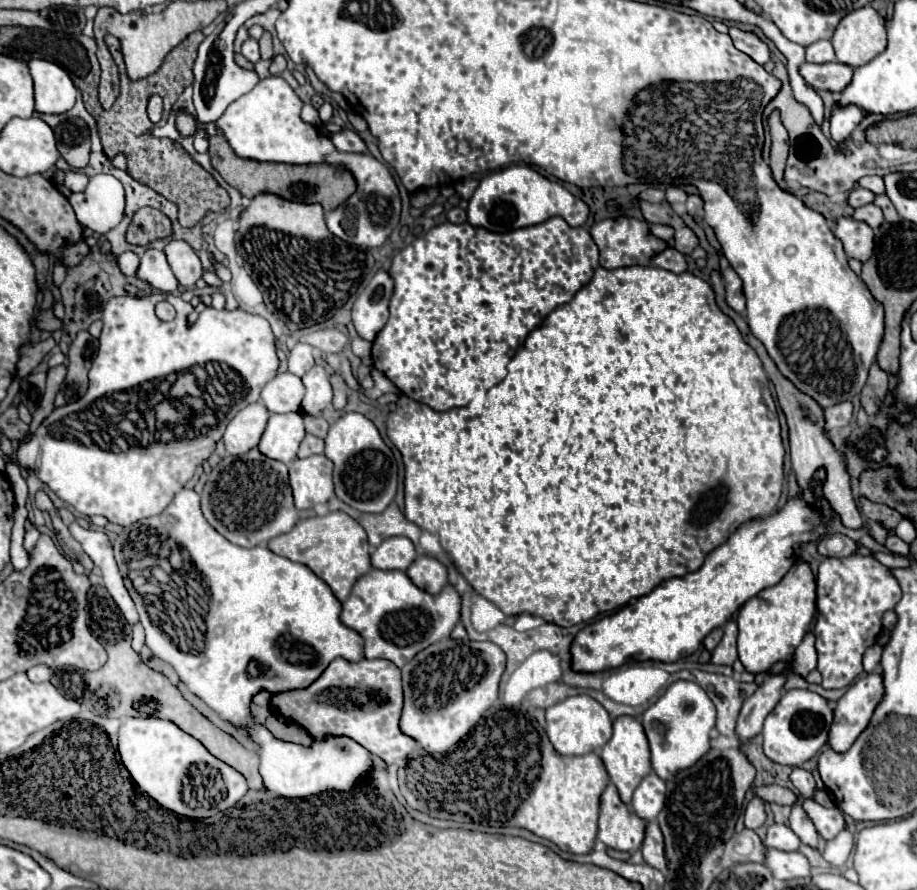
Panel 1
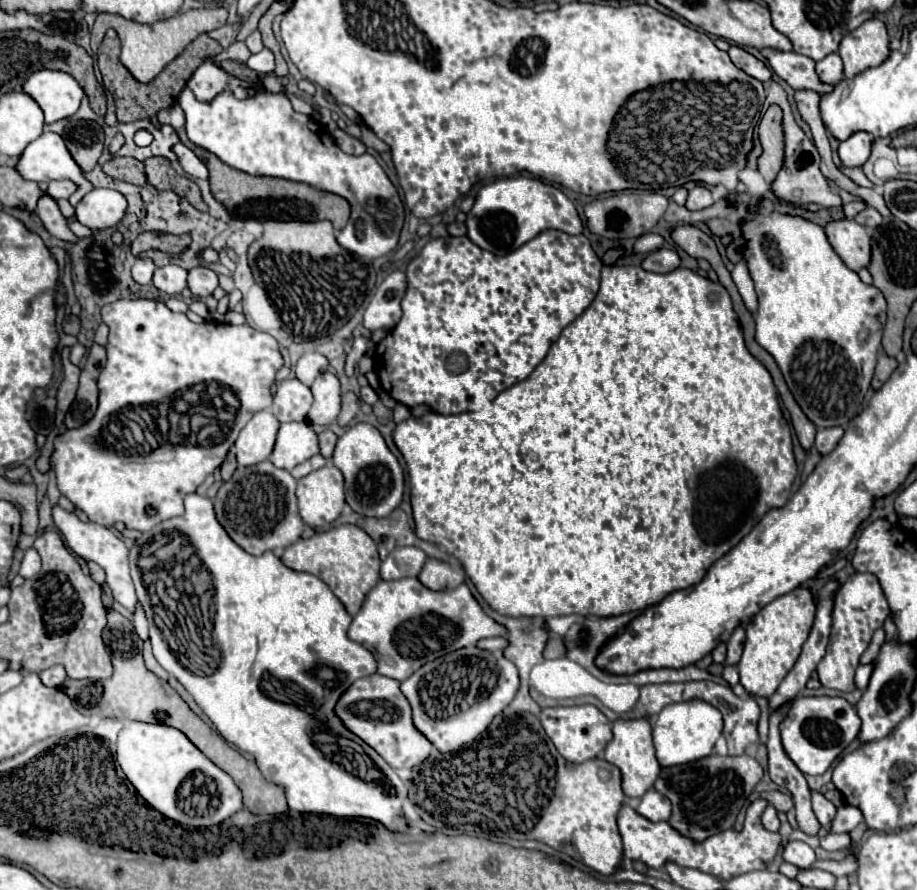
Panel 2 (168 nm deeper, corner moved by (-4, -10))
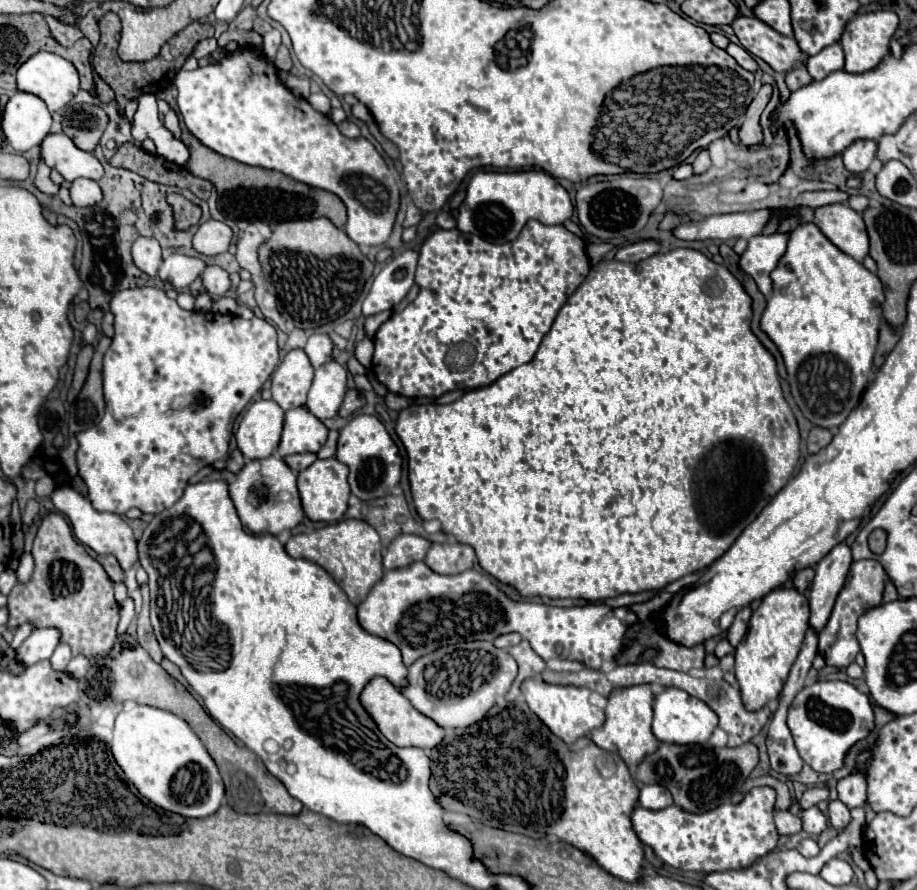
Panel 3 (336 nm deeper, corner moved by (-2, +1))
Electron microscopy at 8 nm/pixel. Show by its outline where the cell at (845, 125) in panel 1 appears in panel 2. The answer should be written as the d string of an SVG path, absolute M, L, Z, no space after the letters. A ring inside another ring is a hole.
M855 133L839 145L839 159L843 167L863 167L871 155L873 137L869 133Z

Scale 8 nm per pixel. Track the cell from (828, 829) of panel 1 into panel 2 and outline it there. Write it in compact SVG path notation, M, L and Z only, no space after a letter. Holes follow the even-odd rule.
M841 805L837 809L837 817L833 819L833 827L831 833L849 833L853 827L857 827L863 821L863 813L859 811L859 807L851 807L851 805Z

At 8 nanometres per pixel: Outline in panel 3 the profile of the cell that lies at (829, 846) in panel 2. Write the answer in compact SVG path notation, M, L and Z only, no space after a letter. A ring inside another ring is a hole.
M793 800L791 812L797 814L797 816L801 816L801 820L803 820L803 830L805 830L807 834L811 834L811 836L813 836L813 834L823 834L823 832L829 828L825 814L819 812L817 806L811 806L809 810L801 810L801 808L799 808L799 802Z

